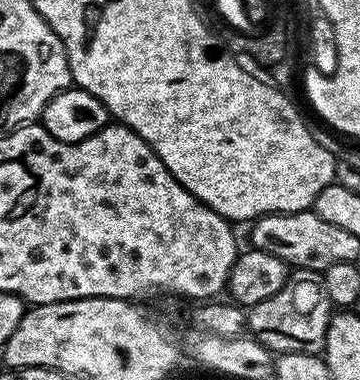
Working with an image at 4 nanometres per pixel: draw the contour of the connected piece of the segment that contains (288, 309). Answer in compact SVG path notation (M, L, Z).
M294 270L289 279L267 301L248 308L247 327L252 338L258 339L268 351L286 355L287 353L307 353L316 355L324 352L325 338L329 322L335 314L333 302L327 297L321 275L315 271Z

